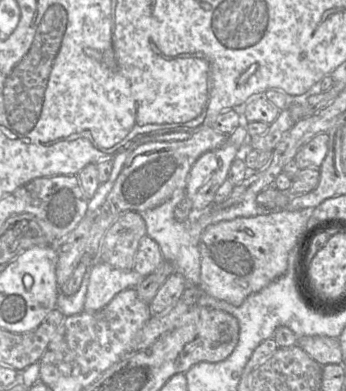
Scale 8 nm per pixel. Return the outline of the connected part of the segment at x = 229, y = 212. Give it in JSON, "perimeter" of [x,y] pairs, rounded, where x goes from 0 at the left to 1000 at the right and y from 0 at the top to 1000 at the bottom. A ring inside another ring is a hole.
{"perimeter":[[[538,478],[535,483],[512,483],[486,512],[405,547],[422,570],[422,601],[457,621],[474,665],[500,678],[506,691],[503,698],[520,698],[532,706],[546,731],[575,731],[578,724],[581,655],[575,616],[581,598],[604,575],[639,565],[665,565],[688,555],[734,555],[795,540],[766,535],[743,519],[740,509],[717,509],[656,535],[624,535],[624,522],[616,519],[607,535],[590,542],[561,542],[558,537],[543,563],[535,568],[514,568],[503,558],[503,535],[535,501]]]}

